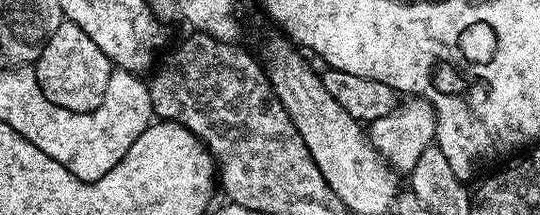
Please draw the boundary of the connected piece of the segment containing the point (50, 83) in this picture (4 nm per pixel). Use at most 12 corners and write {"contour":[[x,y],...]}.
{"contour":[[62,22],[35,62],[45,97],[72,112],[101,105],[114,67]]}

